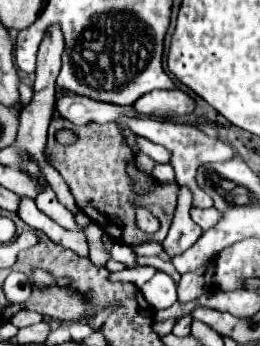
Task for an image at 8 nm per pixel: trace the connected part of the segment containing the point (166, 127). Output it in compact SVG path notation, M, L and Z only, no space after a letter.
M119 117L117 119L121 125L127 125L135 135L145 137L153 143L163 145L165 149L171 151L171 165L175 169L175 179L179 185L189 187L193 193L193 207L211 207L213 201L207 193L203 193L197 183L195 183L195 171L199 165L205 165L207 161L225 161L227 157L233 157L233 149L229 143L221 141L221 139L213 139L209 135L205 135L201 129L193 127L193 125L185 125L185 123L173 123L173 121L159 121L153 117L137 117L137 119L129 119L129 117Z

